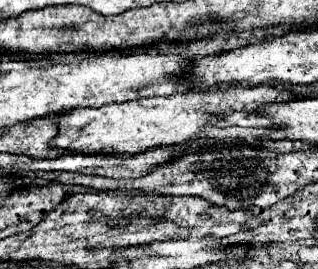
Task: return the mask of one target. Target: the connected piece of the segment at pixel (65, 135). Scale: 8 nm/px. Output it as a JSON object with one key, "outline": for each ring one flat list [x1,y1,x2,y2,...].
{"outline":[[231,85,223,89,213,91,187,91,187,93,175,93,171,97,147,97,139,101,125,101,125,103,111,103,103,105,99,109,73,109,69,115,59,119,59,135,51,141,53,147,71,149,75,153,101,153,101,155,135,155,149,147,159,145,183,145,191,137,199,133,199,129,205,123,213,123,217,127,229,127,229,125,241,125,241,127,271,127,271,121,265,115,257,115,255,111,263,107,265,103,273,101,289,101,295,99,293,93,281,91,271,85,257,85,257,87,243,87,243,85]]}

